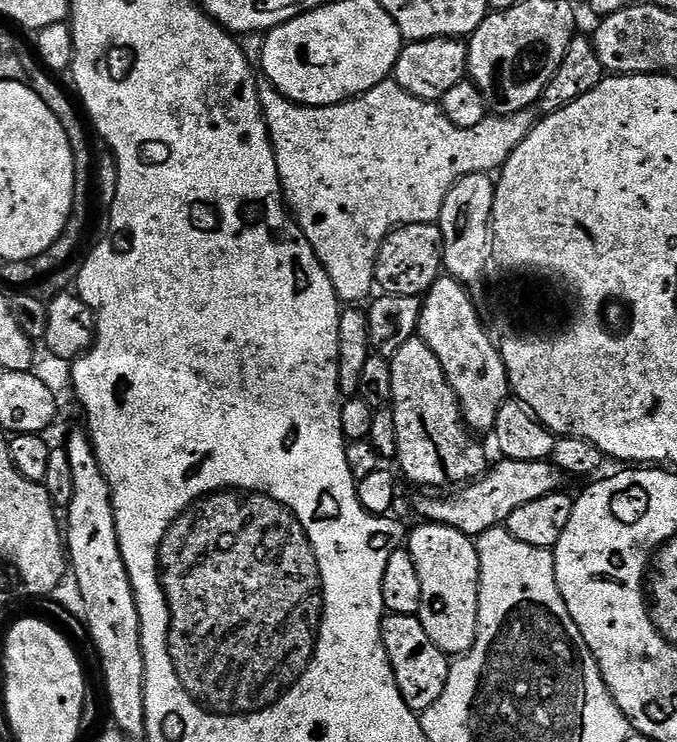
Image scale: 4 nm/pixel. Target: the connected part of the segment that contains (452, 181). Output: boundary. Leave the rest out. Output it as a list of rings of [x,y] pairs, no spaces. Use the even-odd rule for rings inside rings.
[[[392,78],[383,80],[378,86],[374,86],[368,92],[364,92],[352,100],[347,100],[345,104],[331,104],[325,108],[306,108],[302,104],[294,104],[271,84],[264,82],[260,84],[260,105],[264,111],[264,120],[268,123],[268,133],[272,138],[272,145],[276,151],[278,174],[280,175],[280,185],[284,188],[285,201],[296,225],[310,242],[314,254],[318,254],[326,274],[330,274],[330,282],[334,286],[337,298],[348,306],[359,305],[373,295],[374,289],[377,287],[376,259],[389,234],[394,229],[405,228],[407,224],[437,223],[444,199],[459,180],[470,174],[478,174],[479,172],[492,174],[503,168],[504,163],[510,158],[510,154],[514,154],[514,150],[518,150],[518,146],[532,133],[532,129],[538,123],[538,116],[535,116],[535,111],[529,110],[527,112],[515,112],[509,116],[489,114],[484,117],[482,122],[478,122],[478,126],[470,126],[470,130],[462,130],[462,126],[454,126],[454,122],[450,122],[450,118],[446,118],[446,114],[440,109],[439,103],[414,98],[414,94],[402,90],[402,86],[398,86],[395,79]]]

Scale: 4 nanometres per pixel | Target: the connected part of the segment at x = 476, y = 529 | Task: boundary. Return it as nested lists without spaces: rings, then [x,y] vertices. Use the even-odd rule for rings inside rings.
[[[517,460],[499,461],[500,465],[489,467],[479,480],[463,485],[451,494],[424,494],[416,504],[416,512],[425,521],[433,524],[445,524],[462,534],[479,538],[491,528],[507,525],[510,514],[526,502],[535,502],[537,498],[546,498],[546,494],[561,491],[566,477],[555,464],[548,460],[518,462]],[[452,495],[453,496],[448,496]]]

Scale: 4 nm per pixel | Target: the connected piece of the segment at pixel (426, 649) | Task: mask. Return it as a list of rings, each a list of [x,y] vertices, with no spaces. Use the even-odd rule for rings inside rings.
[[[388,614],[380,622],[382,642],[386,646],[386,654],[390,658],[390,666],[394,670],[394,678],[402,690],[402,698],[406,706],[417,714],[424,713],[438,698],[442,698],[442,690],[446,690],[446,678],[450,667],[450,658],[434,641],[426,635],[426,626],[422,626],[419,615]]]

